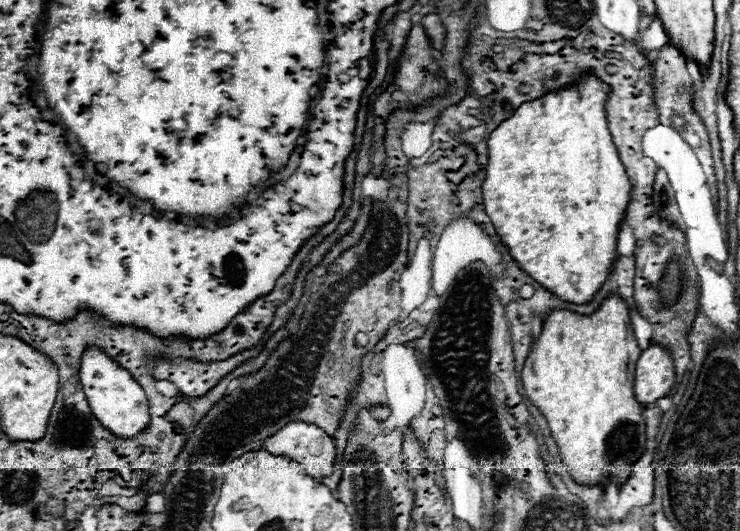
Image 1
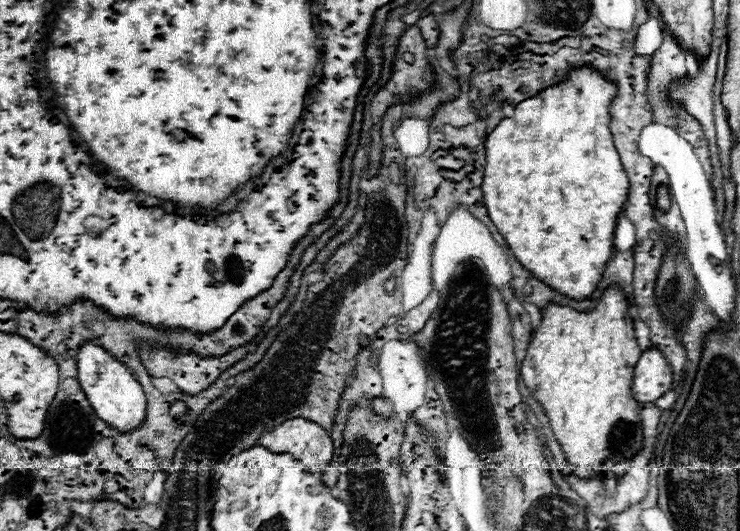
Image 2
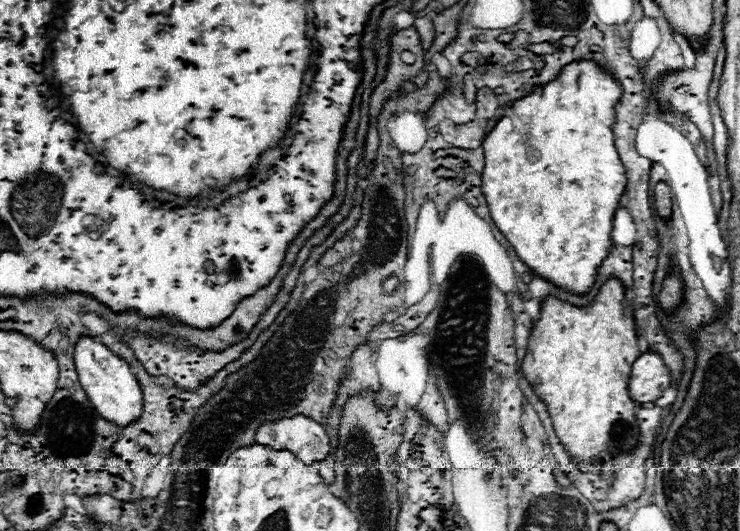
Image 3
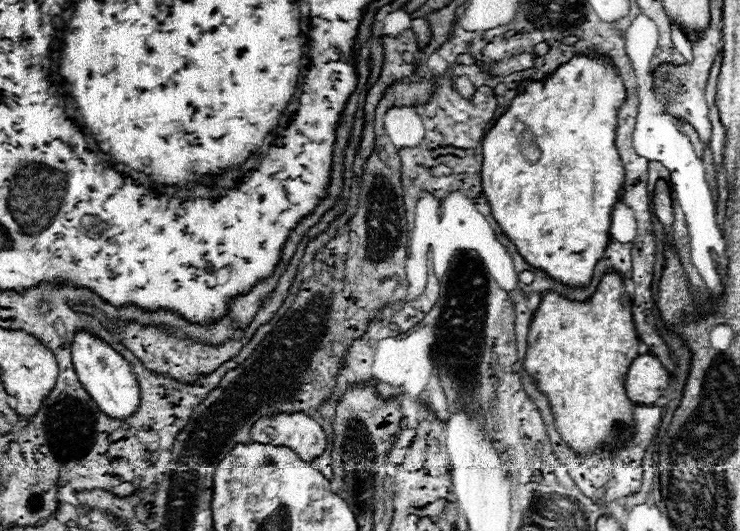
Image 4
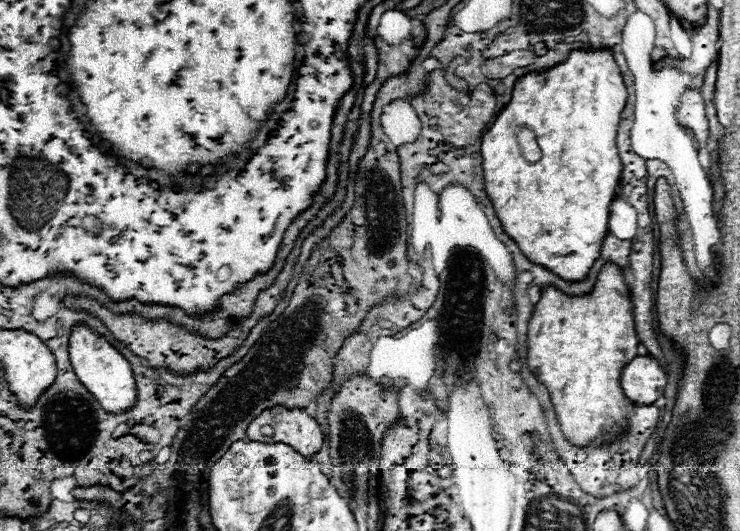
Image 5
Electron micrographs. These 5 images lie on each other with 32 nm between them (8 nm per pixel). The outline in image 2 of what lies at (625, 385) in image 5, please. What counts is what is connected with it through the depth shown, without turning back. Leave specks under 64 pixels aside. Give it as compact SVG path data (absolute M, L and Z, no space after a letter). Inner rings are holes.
M648 348L642 352L632 374L632 398L640 404L658 400L672 386L672 368L662 352Z

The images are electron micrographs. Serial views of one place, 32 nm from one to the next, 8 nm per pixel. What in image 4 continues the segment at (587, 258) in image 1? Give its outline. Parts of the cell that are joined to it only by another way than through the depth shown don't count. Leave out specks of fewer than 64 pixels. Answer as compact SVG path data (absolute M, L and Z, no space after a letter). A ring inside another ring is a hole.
M576 54L572 56L566 64L558 66L548 78L544 80L524 80L520 84L524 90L518 92L514 96L514 100L510 102L508 110L496 120L496 124L490 128L490 132L484 134L482 138L482 156L484 156L484 164L482 164L482 188L484 194L490 202L492 208L492 216L498 220L502 232L516 244L518 252L526 258L528 264L542 268L544 272L548 272L550 276L554 276L556 280L568 284L568 286L584 286L590 282L592 278L592 270L594 264L602 258L608 236L610 236L610 216L612 216L612 206L618 200L622 186L624 186L624 166L622 160L618 156L616 150L616 126L618 126L618 110L626 98L626 88L622 84L622 78L616 70L616 66L612 66L608 56L584 56L584 54Z

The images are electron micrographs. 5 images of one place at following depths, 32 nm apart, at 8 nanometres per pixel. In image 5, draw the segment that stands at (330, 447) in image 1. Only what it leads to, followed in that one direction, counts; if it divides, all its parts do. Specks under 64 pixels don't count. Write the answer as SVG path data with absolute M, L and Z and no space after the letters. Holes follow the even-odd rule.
M274 406L274 408L268 408L264 412L260 412L246 428L246 436L250 440L258 440L258 442L284 442L284 444L290 444L294 450L302 452L302 456L312 456L314 452L318 452L322 448L322 442L324 442L324 434L318 426L318 422L306 412L306 410L300 410L300 408L282 408L282 406Z

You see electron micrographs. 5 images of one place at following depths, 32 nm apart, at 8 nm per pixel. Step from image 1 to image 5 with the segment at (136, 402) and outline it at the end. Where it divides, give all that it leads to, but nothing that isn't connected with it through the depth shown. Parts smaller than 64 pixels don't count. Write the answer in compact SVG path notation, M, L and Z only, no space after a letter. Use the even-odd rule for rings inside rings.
M76 324L70 332L68 340L68 354L70 364L76 376L86 384L86 388L98 398L104 410L108 412L122 412L134 404L134 374L128 360L98 332L94 332L86 324Z

